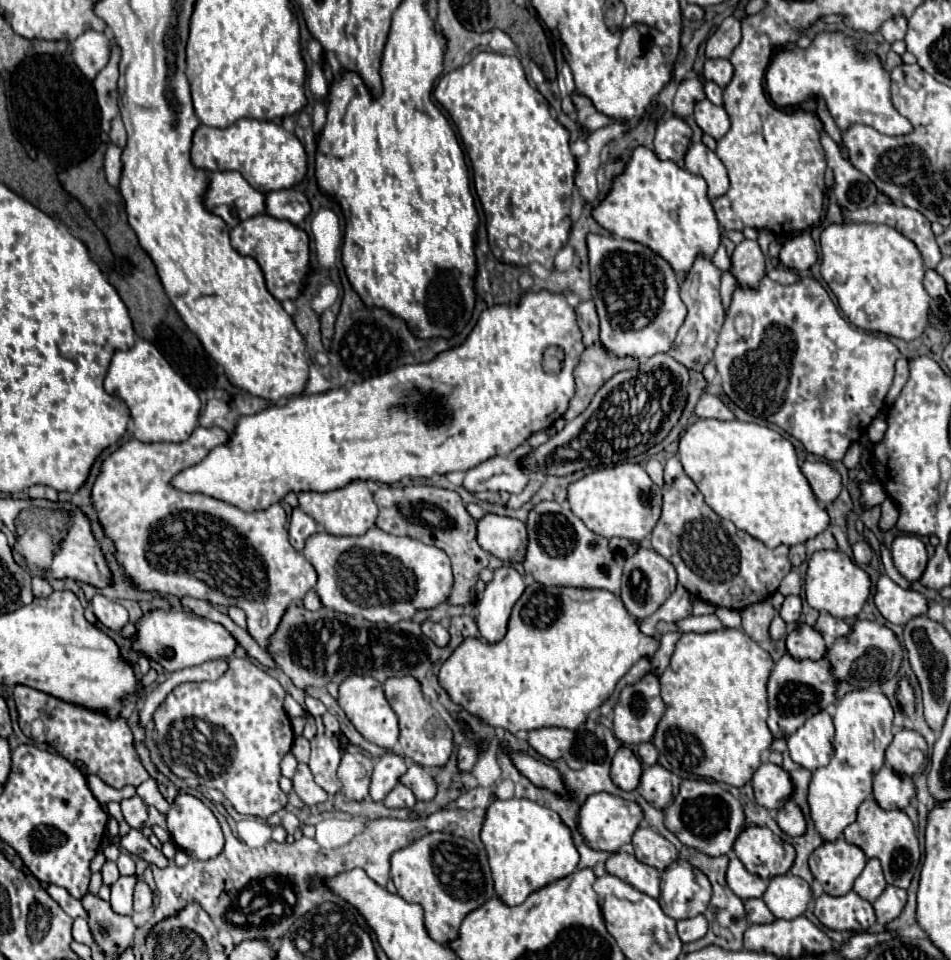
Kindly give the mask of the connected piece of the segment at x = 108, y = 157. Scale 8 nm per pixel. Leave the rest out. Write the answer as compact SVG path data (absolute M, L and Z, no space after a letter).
M111 144L107 154L105 154L105 174L107 174L107 180L111 186L119 186L119 180L121 180L121 172L123 172L123 162L121 162L121 148Z

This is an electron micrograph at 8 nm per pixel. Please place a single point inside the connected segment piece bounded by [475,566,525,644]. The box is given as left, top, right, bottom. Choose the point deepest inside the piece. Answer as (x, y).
(493, 610)

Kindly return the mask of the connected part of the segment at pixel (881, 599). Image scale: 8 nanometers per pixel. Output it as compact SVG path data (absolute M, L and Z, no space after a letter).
M883 574L877 582L875 604L883 618L893 624L907 624L911 618L927 614L929 608L925 594L897 586L887 574Z

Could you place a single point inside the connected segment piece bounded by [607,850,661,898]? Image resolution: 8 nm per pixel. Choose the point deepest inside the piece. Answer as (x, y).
(645, 878)

